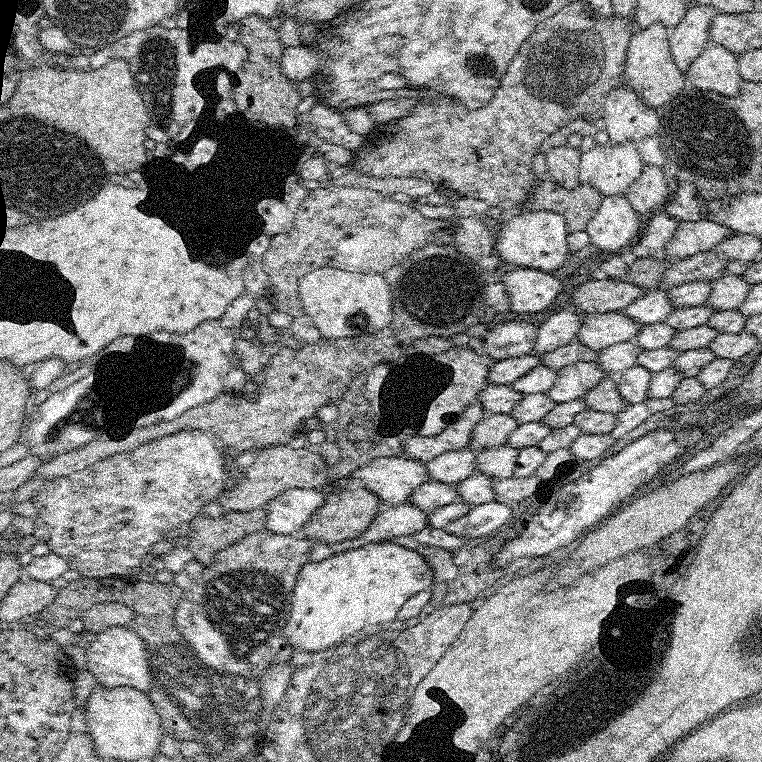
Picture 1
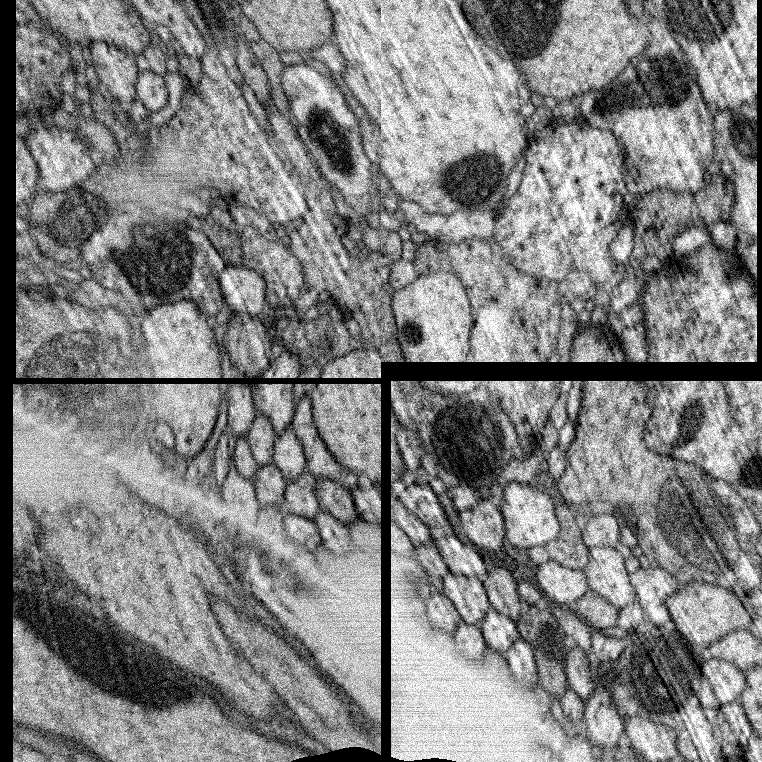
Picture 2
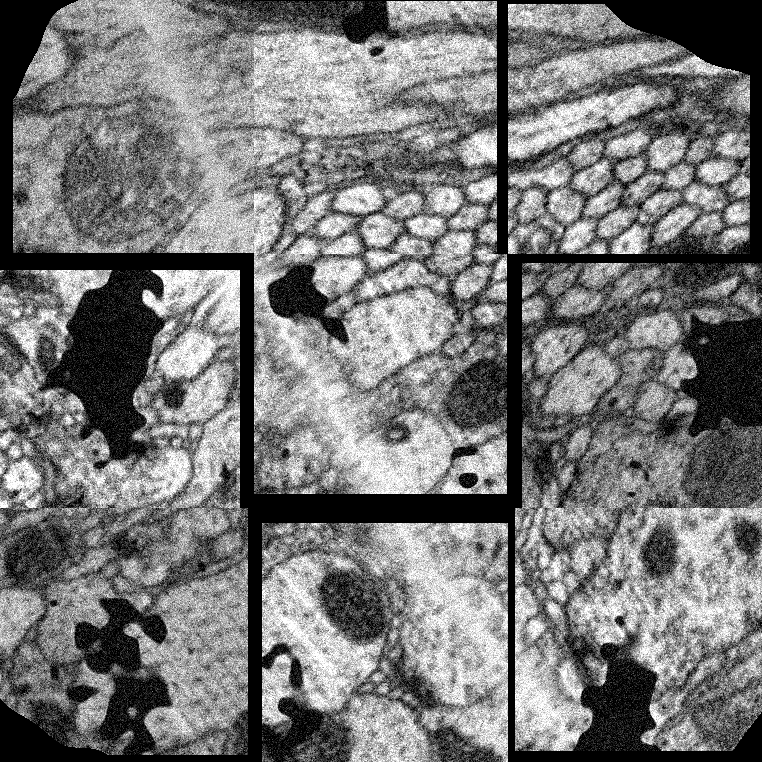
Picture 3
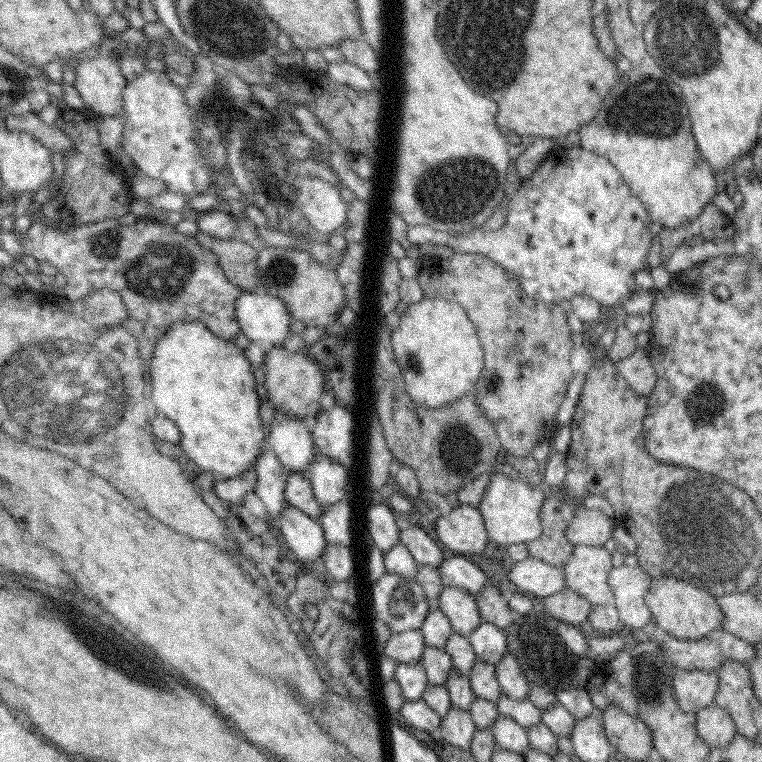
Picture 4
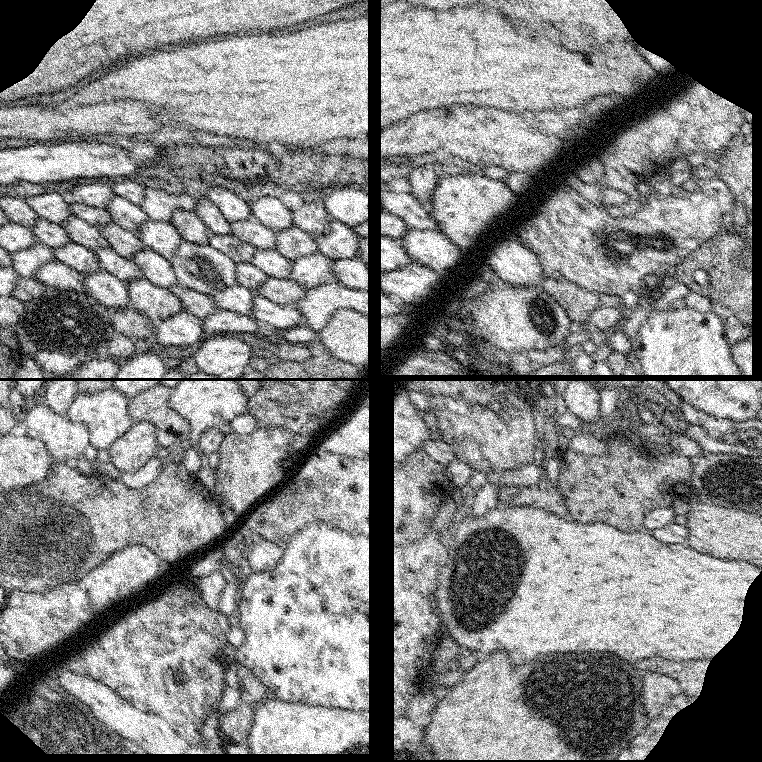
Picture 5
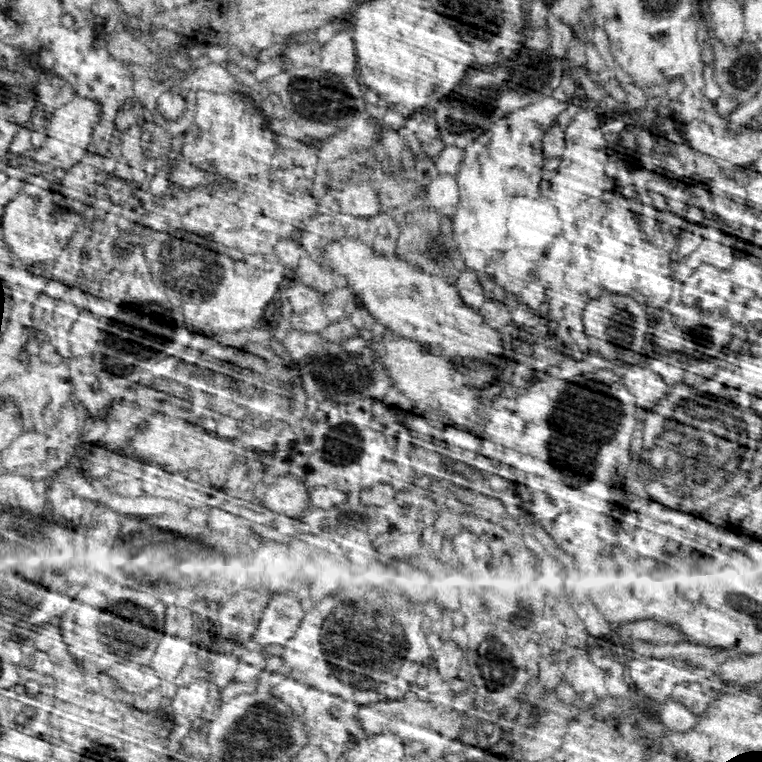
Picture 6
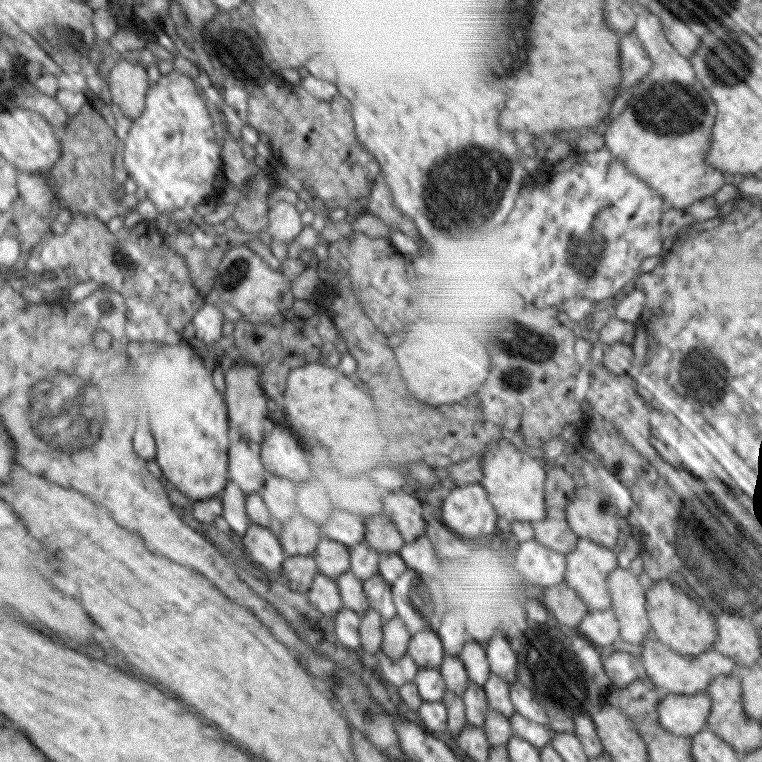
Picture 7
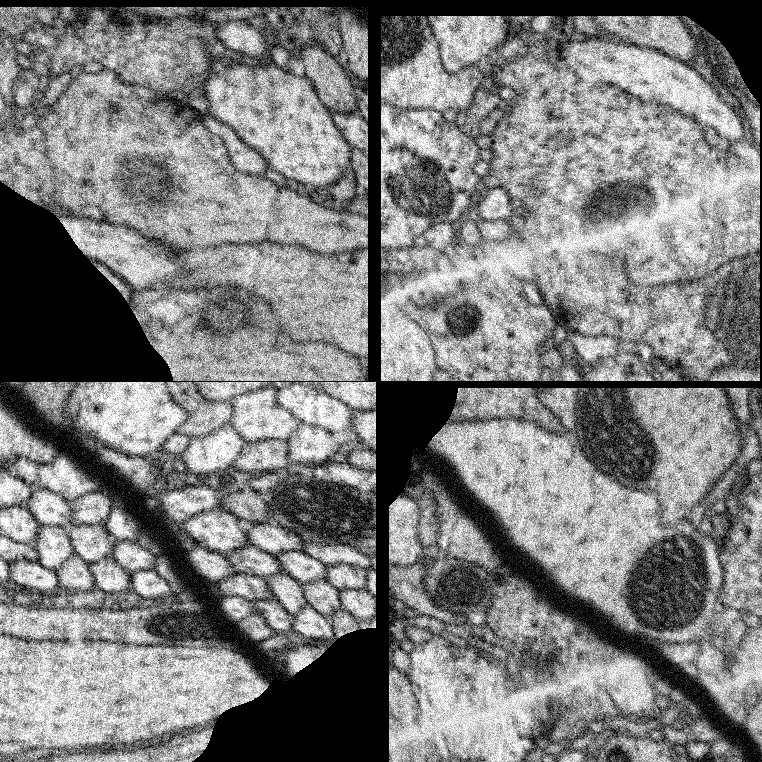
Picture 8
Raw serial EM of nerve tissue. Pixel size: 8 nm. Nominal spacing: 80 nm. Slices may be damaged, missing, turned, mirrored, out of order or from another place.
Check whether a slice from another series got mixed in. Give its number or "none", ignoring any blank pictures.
6

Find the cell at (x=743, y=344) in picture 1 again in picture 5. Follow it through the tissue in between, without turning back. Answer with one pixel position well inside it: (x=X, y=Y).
(x=53, y=207)

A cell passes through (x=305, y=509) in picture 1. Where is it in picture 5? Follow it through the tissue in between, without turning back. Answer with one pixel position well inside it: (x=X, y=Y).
(x=509, y=261)

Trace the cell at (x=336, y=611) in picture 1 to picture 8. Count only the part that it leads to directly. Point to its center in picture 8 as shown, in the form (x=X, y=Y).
(x=297, y=134)

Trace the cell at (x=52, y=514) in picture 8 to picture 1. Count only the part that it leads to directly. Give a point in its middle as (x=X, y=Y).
(x=451, y=467)

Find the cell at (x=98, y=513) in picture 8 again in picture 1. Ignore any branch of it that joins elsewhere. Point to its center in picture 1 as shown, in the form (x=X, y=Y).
(x=500, y=462)

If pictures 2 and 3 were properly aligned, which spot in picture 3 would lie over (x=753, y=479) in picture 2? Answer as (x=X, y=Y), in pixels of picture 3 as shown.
(x=744, y=524)

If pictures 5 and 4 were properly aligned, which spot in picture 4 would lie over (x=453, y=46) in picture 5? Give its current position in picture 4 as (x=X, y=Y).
(x=102, y=548)

